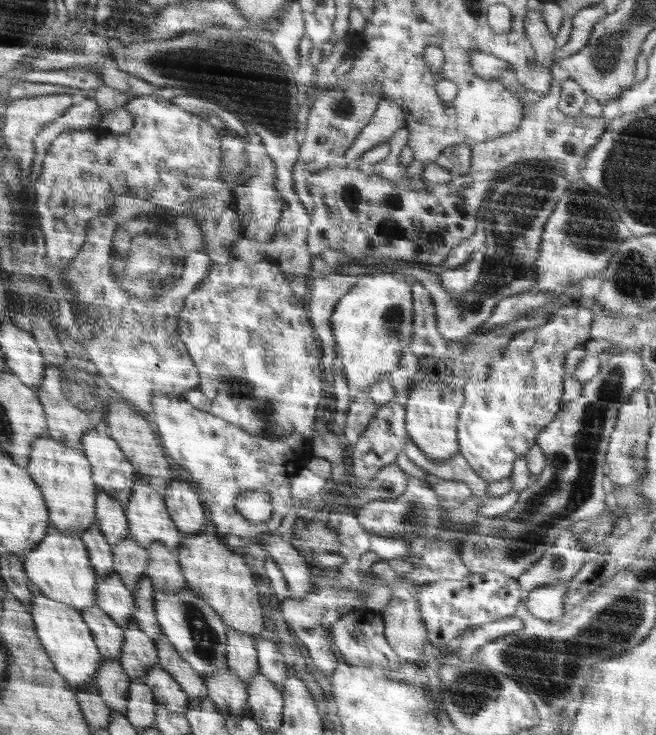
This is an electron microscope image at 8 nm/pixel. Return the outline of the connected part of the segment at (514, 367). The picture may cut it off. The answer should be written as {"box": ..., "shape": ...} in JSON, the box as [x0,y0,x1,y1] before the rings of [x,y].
{"box":[459,306,592,482],"shape":[[[566,306],[553,310],[546,326],[528,328],[514,335],[510,340],[500,362],[488,368],[488,380],[482,384],[468,384],[464,388],[466,402],[459,416],[459,453],[468,461],[474,472],[477,472],[486,482],[496,482],[510,478],[512,464],[516,458],[521,458],[530,450],[530,442],[534,436],[554,420],[560,410],[562,398],[562,382],[564,382],[564,358],[568,350],[578,347],[590,336],[592,312],[584,306]]]}

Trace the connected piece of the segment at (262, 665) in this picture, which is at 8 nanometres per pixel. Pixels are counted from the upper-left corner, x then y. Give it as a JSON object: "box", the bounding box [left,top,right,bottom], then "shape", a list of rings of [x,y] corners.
{"box":[254,637,290,690],"shape":[[[256,637],[254,639],[259,670],[281,690],[287,676],[290,674],[284,663],[283,652],[276,647],[273,641],[266,639],[266,637]]]}

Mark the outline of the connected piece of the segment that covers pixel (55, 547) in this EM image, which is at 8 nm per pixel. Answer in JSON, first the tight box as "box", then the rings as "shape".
{"box":[23,527,99,611],"shape":[[[52,527],[47,538],[23,557],[32,584],[38,590],[44,591],[50,598],[68,603],[81,611],[98,605],[99,575],[96,567],[93,566],[91,551],[83,537],[65,533],[58,527]]]}

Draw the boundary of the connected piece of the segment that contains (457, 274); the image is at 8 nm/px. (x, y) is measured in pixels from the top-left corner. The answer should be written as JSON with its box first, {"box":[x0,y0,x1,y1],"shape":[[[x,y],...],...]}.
{"box":[440,250,486,294],"shape":[[[480,250],[480,252],[470,255],[470,258],[472,260],[462,268],[456,268],[456,270],[450,271],[450,274],[445,271],[440,276],[443,287],[451,294],[464,294],[468,290],[472,290],[475,283],[478,282],[486,254],[482,254],[482,250]]]}

